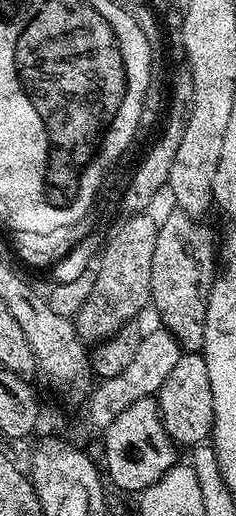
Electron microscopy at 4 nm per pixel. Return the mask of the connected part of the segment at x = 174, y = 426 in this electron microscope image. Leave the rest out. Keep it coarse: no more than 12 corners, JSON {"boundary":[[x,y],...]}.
{"boundary":[[184,352],[159,393],[177,446],[212,435],[214,394],[200,352]]}

